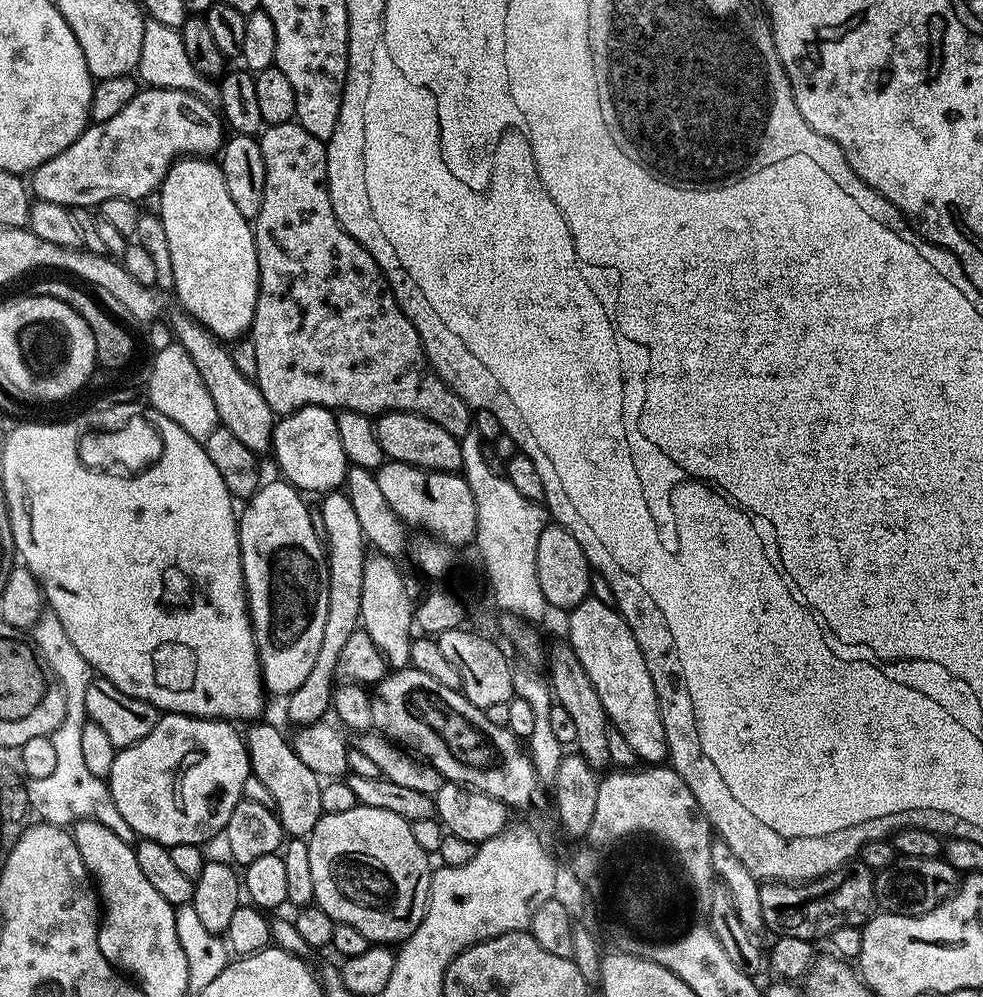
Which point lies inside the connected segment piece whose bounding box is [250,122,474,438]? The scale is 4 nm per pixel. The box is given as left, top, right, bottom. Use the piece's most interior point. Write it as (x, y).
(328, 329)

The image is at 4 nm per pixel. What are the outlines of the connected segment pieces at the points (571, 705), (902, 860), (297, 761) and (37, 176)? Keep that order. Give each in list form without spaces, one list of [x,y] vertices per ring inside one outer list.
[[[560,638],[557,644],[547,645],[546,660],[548,656],[548,668],[546,676],[550,681],[550,687],[555,703],[562,705],[568,711],[578,730],[574,748],[586,762],[595,770],[607,769],[612,764],[610,758],[610,745],[606,739],[609,730],[608,715],[602,706],[602,698],[598,698],[598,690],[594,690],[594,682],[586,674],[582,662],[578,662],[578,654],[574,654],[572,645],[567,639]]]
[[[900,856],[892,864],[877,871],[872,877],[877,905],[883,911],[917,916],[934,910],[943,900],[949,900],[962,883],[961,873],[954,870],[943,858],[910,858]]]
[[[252,722],[246,728],[246,743],[248,746],[248,760],[252,764],[251,775],[258,777],[270,790],[274,797],[275,813],[280,819],[280,824],[285,833],[292,838],[307,838],[311,836],[314,826],[324,815],[322,810],[322,780],[314,770],[306,766],[293,748],[293,741],[288,736],[284,737],[272,724]]]
[[[148,86],[137,91],[130,106],[114,114],[110,122],[89,123],[83,134],[70,146],[66,146],[62,154],[54,154],[54,158],[42,162],[42,166],[34,169],[30,174],[30,192],[36,200],[61,204],[69,210],[92,207],[95,209],[110,198],[140,202],[143,201],[143,196],[148,196],[151,192],[153,195],[159,189],[164,182],[164,176],[175,161],[189,156],[211,157],[221,151],[225,139],[226,125],[221,113],[203,97],[182,89]]]

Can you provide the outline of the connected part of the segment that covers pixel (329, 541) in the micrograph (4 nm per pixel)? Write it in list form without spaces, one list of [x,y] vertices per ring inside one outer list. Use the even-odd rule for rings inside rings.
[[[344,490],[323,493],[318,512],[318,524],[326,545],[328,577],[330,578],[330,601],[327,607],[327,622],[323,630],[322,644],[314,667],[306,676],[306,682],[287,697],[286,714],[294,726],[302,727],[321,721],[331,711],[332,693],[337,677],[337,662],[347,639],[359,627],[362,590],[366,583],[364,563],[368,560],[370,545],[364,536],[358,515],[351,505],[351,498]]]

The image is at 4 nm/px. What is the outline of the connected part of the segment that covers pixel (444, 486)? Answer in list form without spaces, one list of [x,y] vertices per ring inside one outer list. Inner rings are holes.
[[[385,459],[375,469],[376,480],[383,497],[405,525],[417,524],[417,529],[431,534],[449,546],[471,545],[476,539],[478,510],[474,494],[463,475],[455,472],[433,472],[416,468],[401,460]]]

